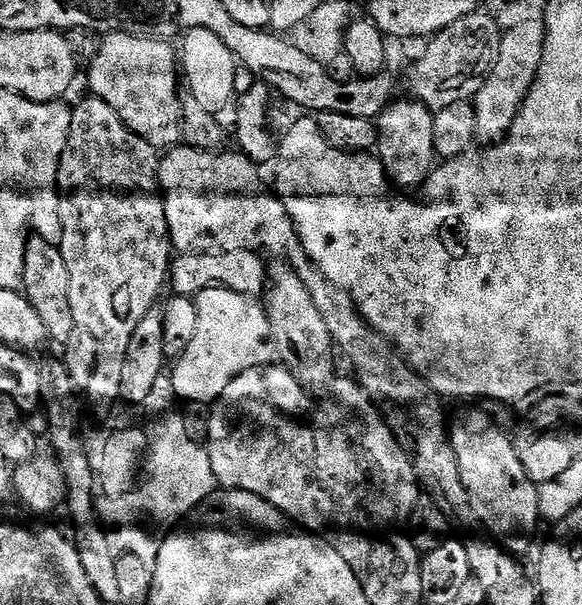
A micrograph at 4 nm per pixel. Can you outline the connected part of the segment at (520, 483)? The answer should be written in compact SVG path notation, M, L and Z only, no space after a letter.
M484 408L464 410L450 422L454 456L458 456L458 472L470 496L470 508L477 523L509 554L521 556L532 546L536 525L541 525L540 492L537 483L522 468L515 441Z

